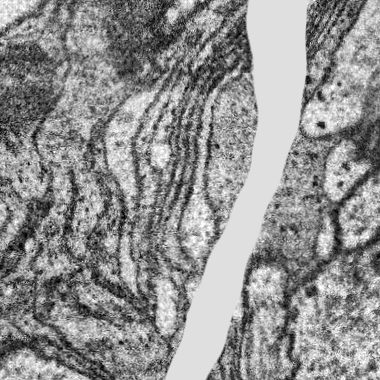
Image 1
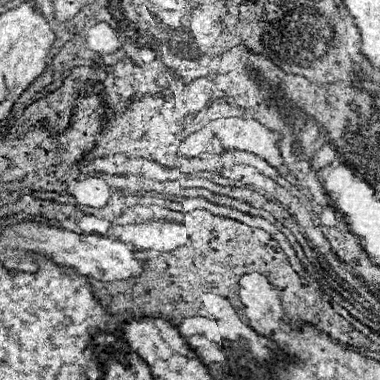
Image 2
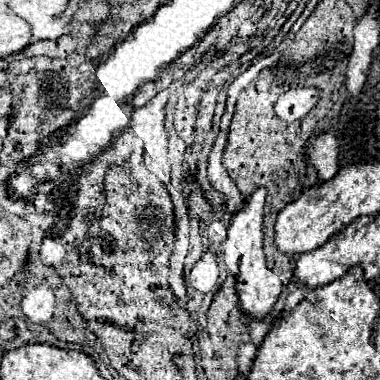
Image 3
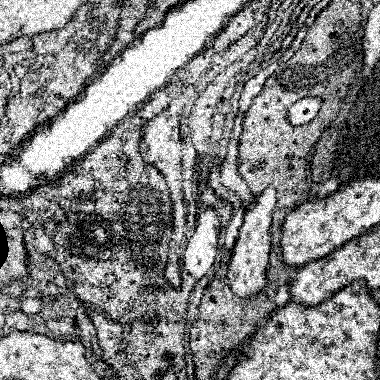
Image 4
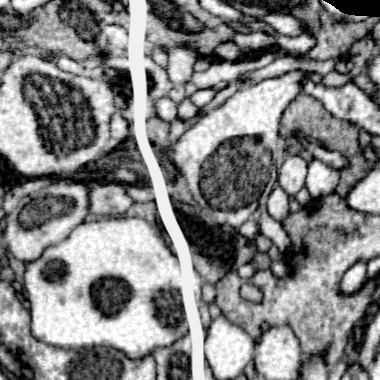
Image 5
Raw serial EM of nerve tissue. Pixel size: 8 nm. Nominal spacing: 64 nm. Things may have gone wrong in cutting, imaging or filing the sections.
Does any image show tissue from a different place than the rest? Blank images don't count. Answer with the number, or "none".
5

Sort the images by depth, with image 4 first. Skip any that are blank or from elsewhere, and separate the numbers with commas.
4, 3, 2, 1

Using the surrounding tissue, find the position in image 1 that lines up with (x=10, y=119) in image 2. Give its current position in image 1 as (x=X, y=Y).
(x=99, y=374)

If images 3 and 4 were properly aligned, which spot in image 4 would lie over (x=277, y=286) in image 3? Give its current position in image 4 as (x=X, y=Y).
(x=269, y=278)

